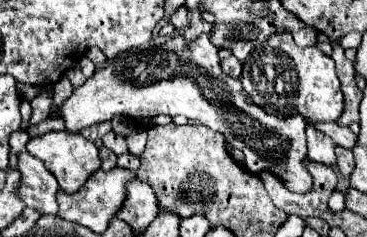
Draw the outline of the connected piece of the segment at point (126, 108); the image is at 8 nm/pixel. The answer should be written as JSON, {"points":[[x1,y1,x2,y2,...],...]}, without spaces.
{"points":[[174,34,174,38,168,38,160,46,110,60,110,64,76,88,60,108,66,130,80,132,82,128,116,116,152,118,158,114,182,114,192,122,200,122,224,134,234,148,244,152,244,164,250,172,258,174,270,170,272,174,278,174,290,190,306,194,312,186,310,172,306,170,306,120,298,118,298,114,286,120,266,114,242,90,240,80,222,74,218,50,220,48,210,42,210,34,200,34,194,42,186,42,184,36]]}

